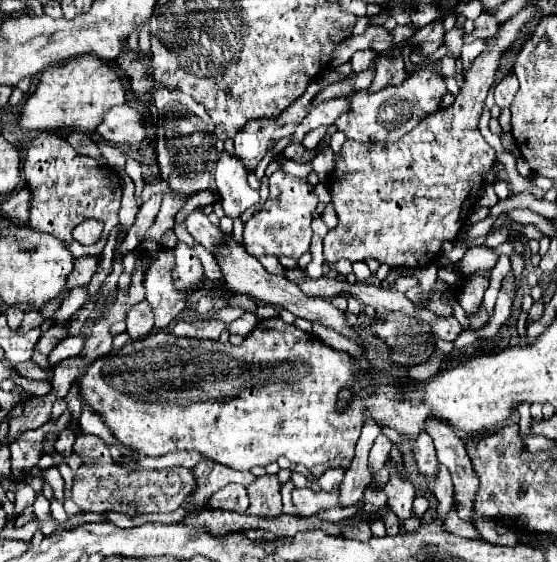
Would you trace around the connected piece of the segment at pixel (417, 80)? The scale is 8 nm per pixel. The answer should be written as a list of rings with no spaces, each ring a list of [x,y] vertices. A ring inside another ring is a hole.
[[[414,69],[410,77],[394,87],[384,87],[376,93],[354,91],[350,95],[350,111],[342,113],[336,119],[336,127],[346,133],[346,139],[360,143],[376,143],[376,141],[398,141],[408,131],[412,131],[424,117],[436,113],[440,109],[442,97],[446,95],[444,77],[430,69]]]

